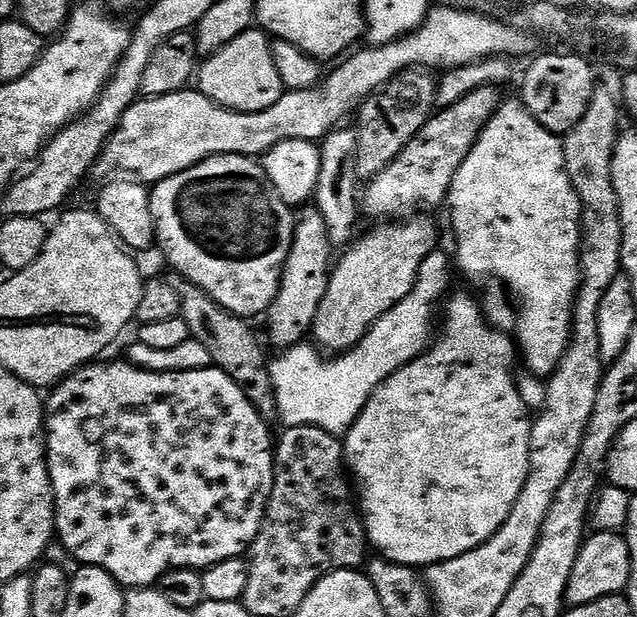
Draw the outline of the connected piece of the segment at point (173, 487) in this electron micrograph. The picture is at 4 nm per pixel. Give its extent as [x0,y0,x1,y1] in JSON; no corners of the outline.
[45,362,275,589]

